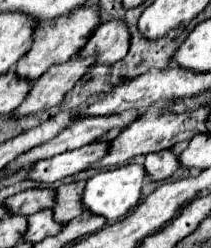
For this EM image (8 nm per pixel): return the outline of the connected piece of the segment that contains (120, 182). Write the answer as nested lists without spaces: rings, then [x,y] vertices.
[[[129,164],[129,166],[119,166],[115,170],[99,172],[93,178],[89,178],[85,184],[85,190],[81,196],[83,208],[95,216],[103,216],[107,222],[115,222],[139,204],[141,184],[145,178],[147,178],[147,174],[145,174],[143,166],[139,166],[139,164]]]

